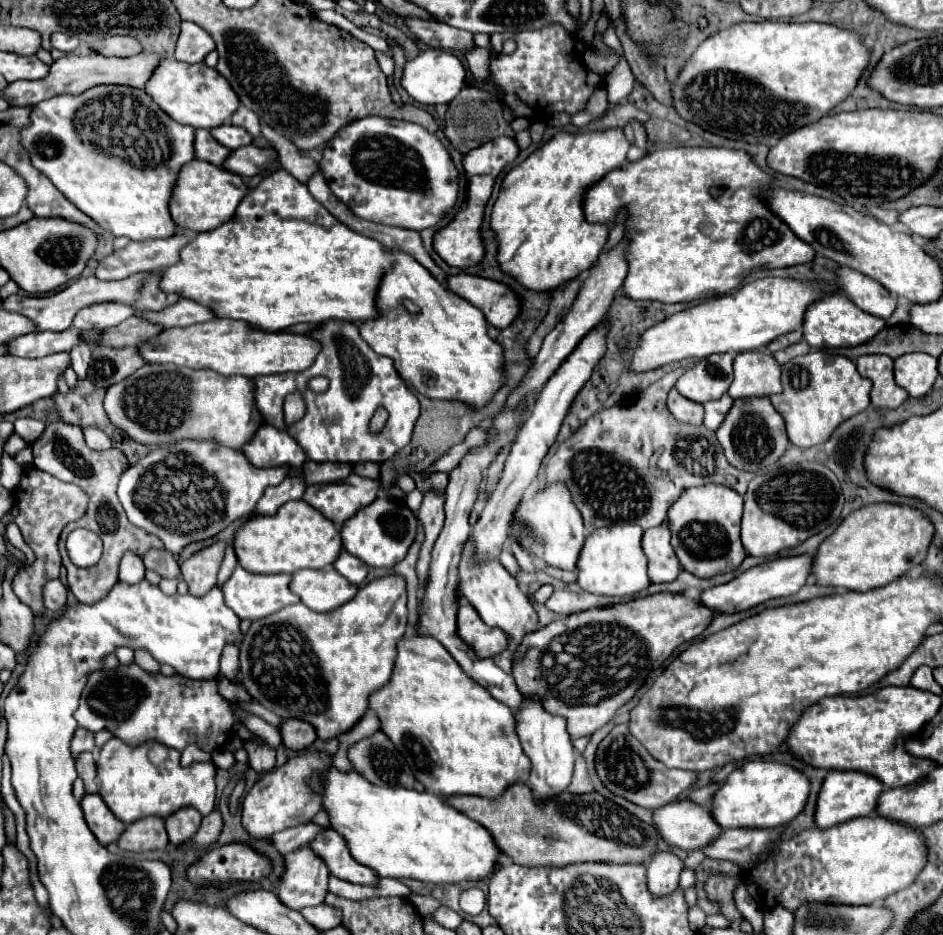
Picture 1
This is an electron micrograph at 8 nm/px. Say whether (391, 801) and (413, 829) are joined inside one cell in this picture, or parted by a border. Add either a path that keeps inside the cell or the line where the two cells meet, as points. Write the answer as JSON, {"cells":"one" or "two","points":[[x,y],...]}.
{"cells":"one","points":[[400,818]]}

